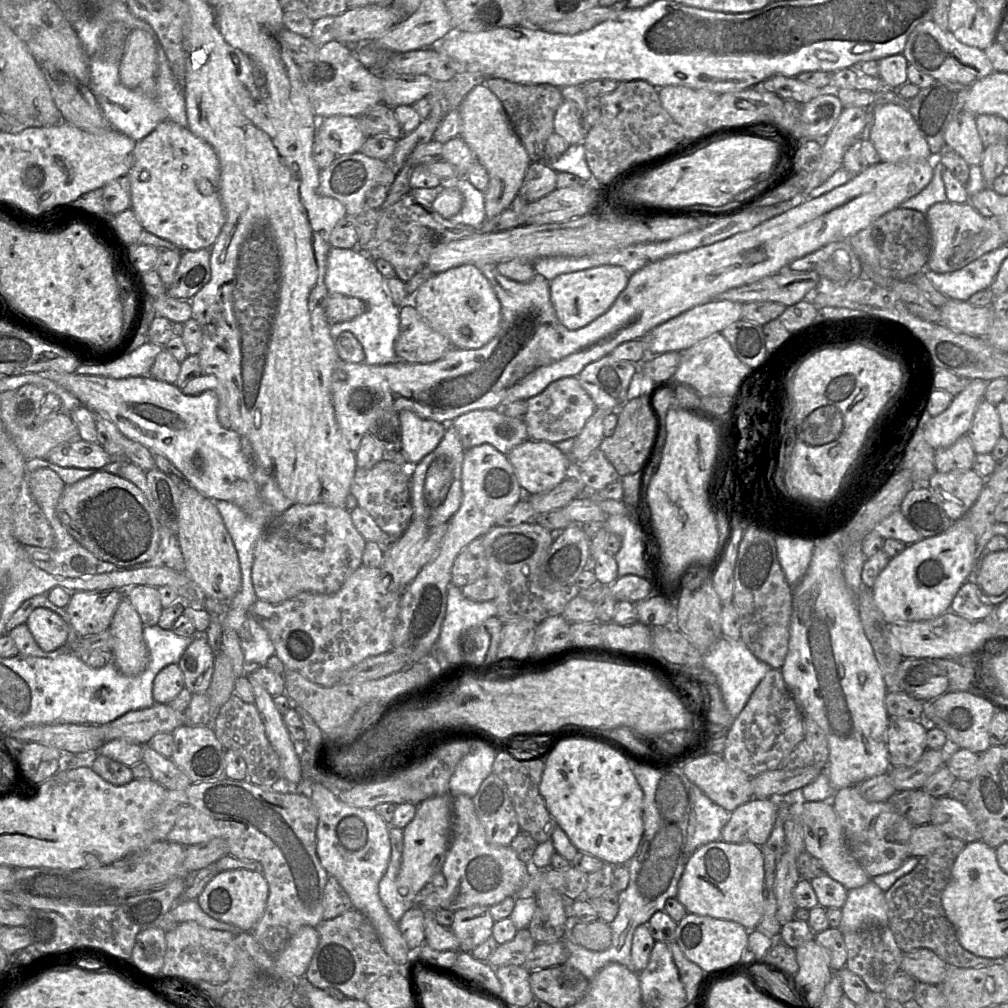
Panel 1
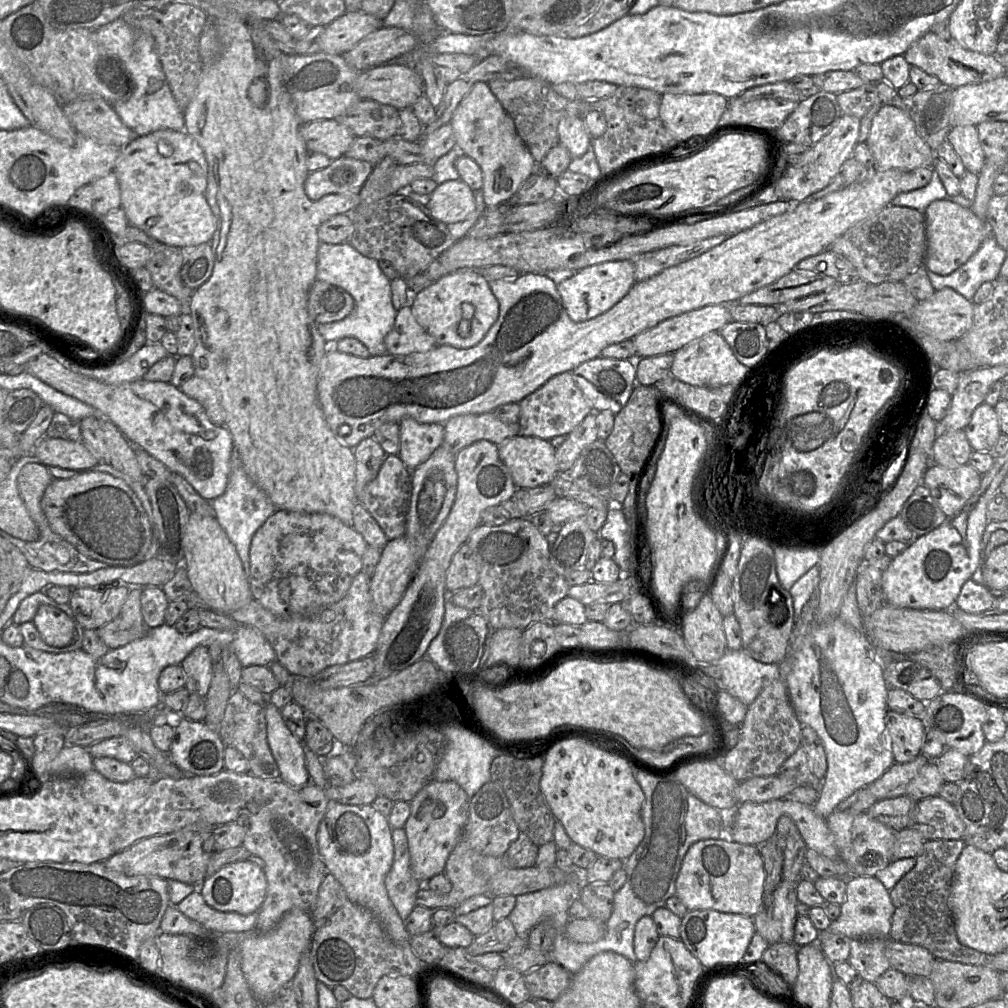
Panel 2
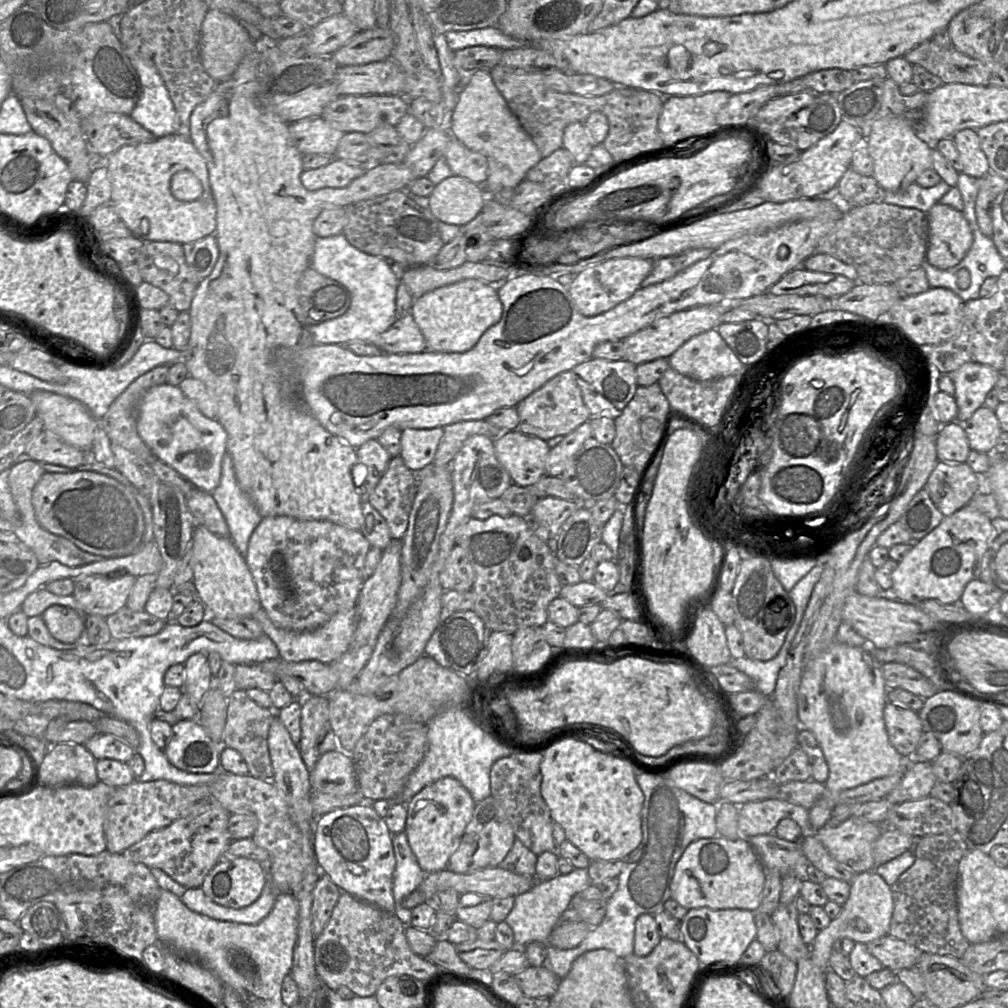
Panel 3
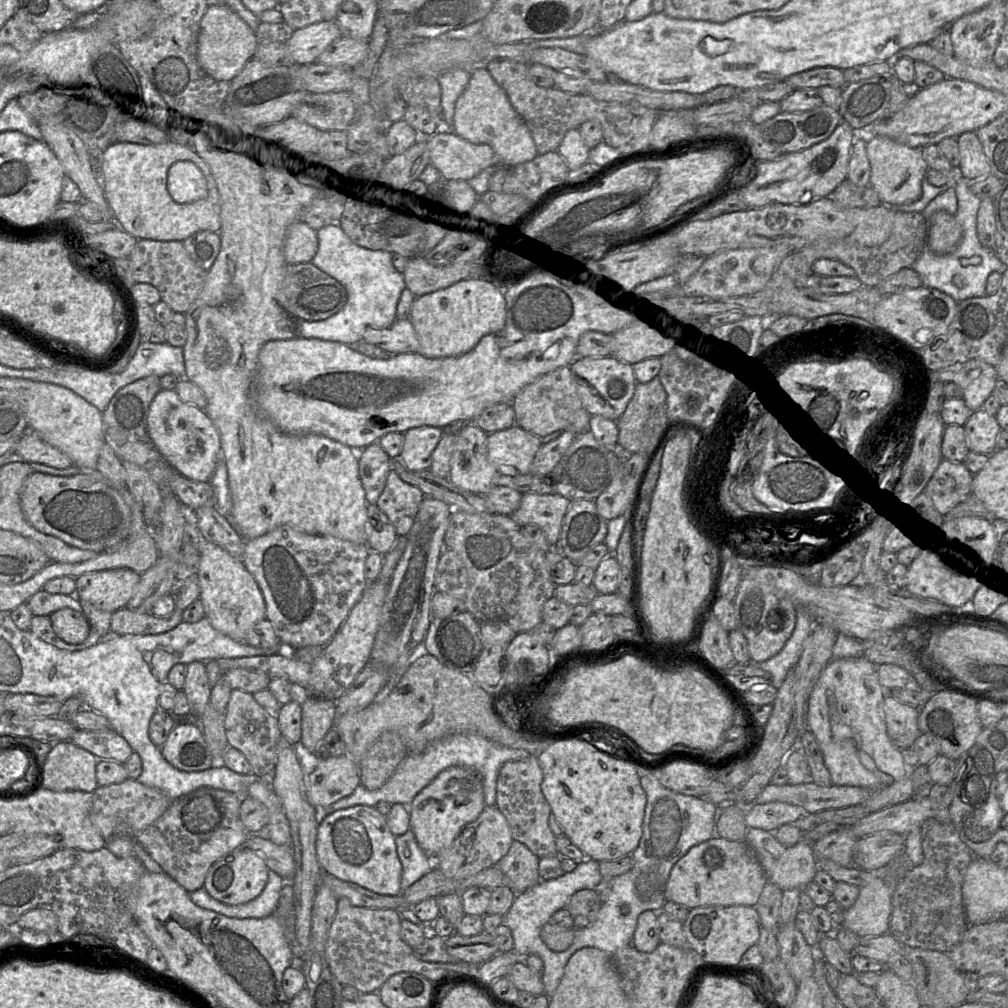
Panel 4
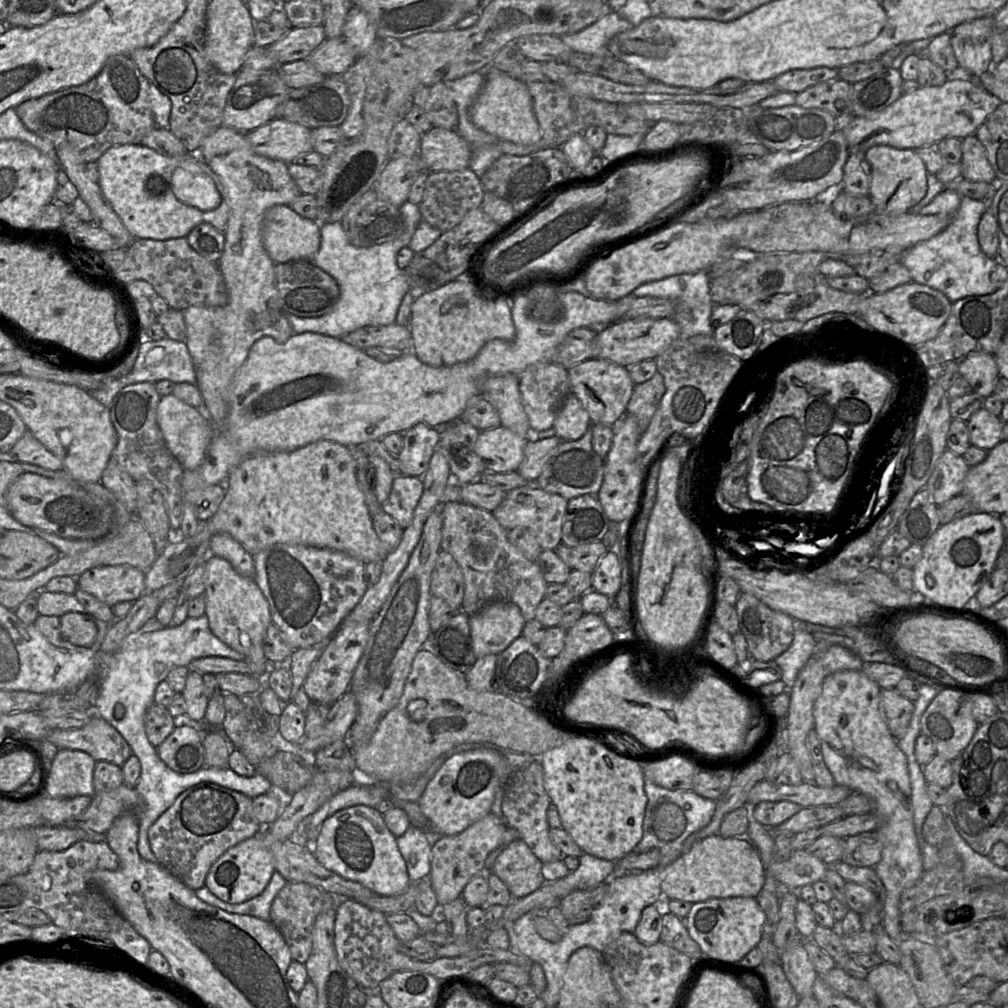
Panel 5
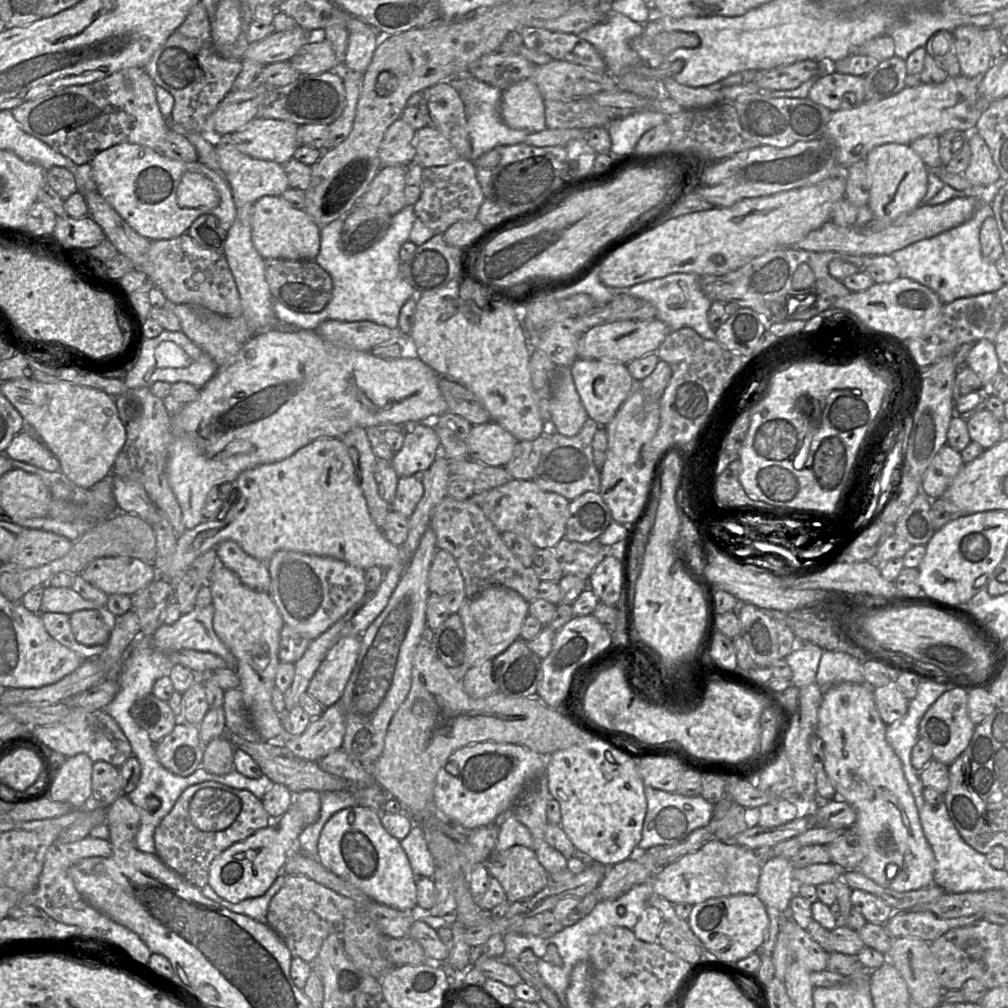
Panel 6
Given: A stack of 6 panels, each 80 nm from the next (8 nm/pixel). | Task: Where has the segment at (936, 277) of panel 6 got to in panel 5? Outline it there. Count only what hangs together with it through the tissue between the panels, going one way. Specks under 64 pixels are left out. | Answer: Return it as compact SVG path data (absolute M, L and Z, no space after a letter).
M962 196L950 224L943 231L904 251L899 262L909 270L912 281L942 292L951 302L998 290L990 281L998 258L987 256L978 242L978 224L987 208L988 201Z

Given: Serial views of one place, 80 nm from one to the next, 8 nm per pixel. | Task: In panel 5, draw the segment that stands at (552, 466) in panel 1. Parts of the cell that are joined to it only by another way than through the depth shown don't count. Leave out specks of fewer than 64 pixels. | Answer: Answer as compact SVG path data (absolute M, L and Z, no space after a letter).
M500 425L480 431L474 451L483 460L487 471L517 471L528 439Z

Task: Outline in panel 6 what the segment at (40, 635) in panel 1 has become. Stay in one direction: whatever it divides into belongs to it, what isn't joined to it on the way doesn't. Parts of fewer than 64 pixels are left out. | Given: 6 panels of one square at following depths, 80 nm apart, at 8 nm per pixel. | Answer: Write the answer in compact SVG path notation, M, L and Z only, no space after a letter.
M80 610L70 616L70 624L77 642L85 646L106 645L111 634L109 625L100 612Z

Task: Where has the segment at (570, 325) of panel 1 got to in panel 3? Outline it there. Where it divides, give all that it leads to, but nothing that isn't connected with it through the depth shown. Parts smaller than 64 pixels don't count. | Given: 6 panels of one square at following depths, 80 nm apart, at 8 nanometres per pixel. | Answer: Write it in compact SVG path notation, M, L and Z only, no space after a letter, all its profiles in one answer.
M640 257L608 259L584 268L575 275L567 290L580 314L587 317L596 316L632 296L652 268L653 259Z

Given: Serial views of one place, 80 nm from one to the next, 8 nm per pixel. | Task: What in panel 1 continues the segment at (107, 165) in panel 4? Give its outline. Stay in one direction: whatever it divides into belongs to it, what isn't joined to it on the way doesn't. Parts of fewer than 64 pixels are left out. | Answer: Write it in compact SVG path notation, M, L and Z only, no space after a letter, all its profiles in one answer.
M171 120L159 123L147 136L136 141L133 163L128 172L131 209L143 230L176 245L178 250L210 249L225 223L220 197L220 162L213 147L186 126Z

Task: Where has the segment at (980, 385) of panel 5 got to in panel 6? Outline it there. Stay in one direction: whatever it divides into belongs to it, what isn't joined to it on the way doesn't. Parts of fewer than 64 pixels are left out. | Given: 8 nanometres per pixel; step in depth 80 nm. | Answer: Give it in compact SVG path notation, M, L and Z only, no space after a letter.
M988 339L976 342L966 358L966 365L970 367L982 382L983 388L988 388L1000 371L994 343Z

